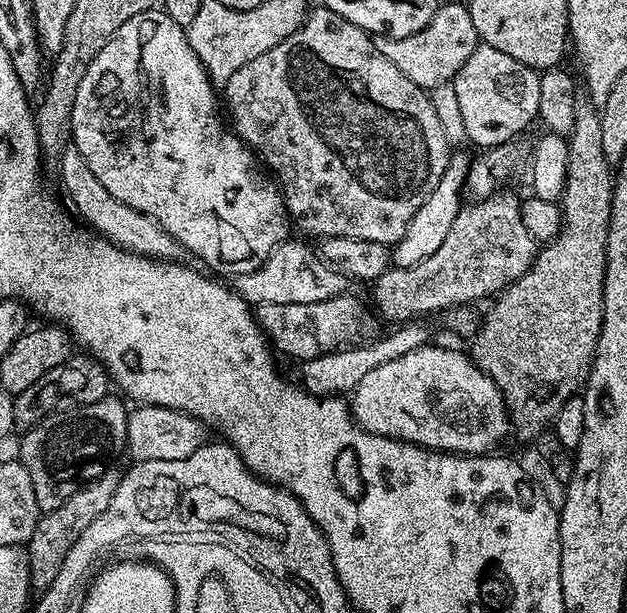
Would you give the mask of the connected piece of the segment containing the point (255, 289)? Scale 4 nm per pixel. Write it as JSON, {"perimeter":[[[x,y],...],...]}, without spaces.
{"perimeter":[[[284,241],[278,243],[269,257],[253,273],[245,273],[234,280],[234,290],[252,305],[309,305],[313,301],[325,301],[348,290],[349,280],[324,261],[314,246]]]}

